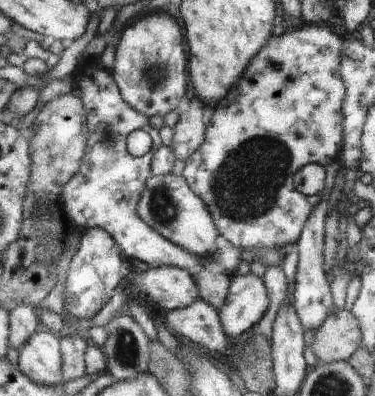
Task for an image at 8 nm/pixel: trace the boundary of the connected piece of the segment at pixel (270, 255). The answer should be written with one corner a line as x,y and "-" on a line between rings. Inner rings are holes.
89,61
89,63
77,65
71,75
76,81
76,87
80,91
79,97
85,104
85,109
88,110
88,129
91,131
86,154
82,161
83,165
81,166
81,171
65,185
61,197
65,211
67,211
67,215
69,215
69,219
71,219
73,223
77,223
77,225
84,230
95,227
103,228
117,241
122,247
122,252
129,258
136,258
153,267
163,267
163,265
167,265
167,267
179,267
190,271
200,267
208,267
236,276
237,267
241,267
243,261
247,261
247,263
257,261
257,263
264,265
265,268
279,267
282,265
286,255
283,253
282,247
244,250
235,247
235,245
231,243
221,241
215,255
211,257
199,257
199,255
193,255
193,253
189,253
187,249
183,249
183,247
171,243
169,239
165,239
161,233
155,231
152,226
147,225
147,223
141,219
138,205
141,194
145,191
149,179
153,177
153,158
156,156
159,148
163,146
159,131
155,129
155,127
151,127
149,118
145,114
138,112
137,109
133,109
133,106
129,105
128,101
125,101
117,85
116,78
113,77
112,72
109,72
101,61
93,61
93,63
-
137,129
146,131
152,138
152,146
149,152
140,157
134,157
127,151
127,137
129,137
129,133
133,133
133,131
137,131

